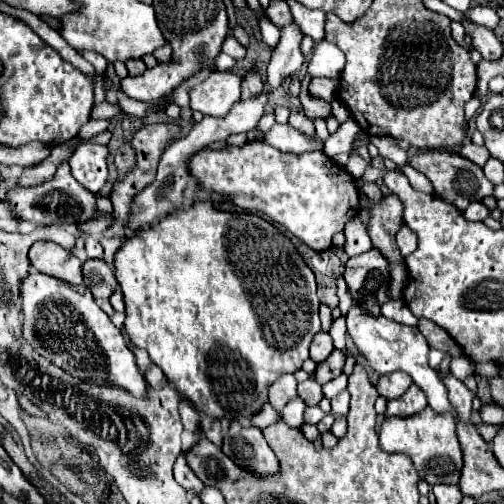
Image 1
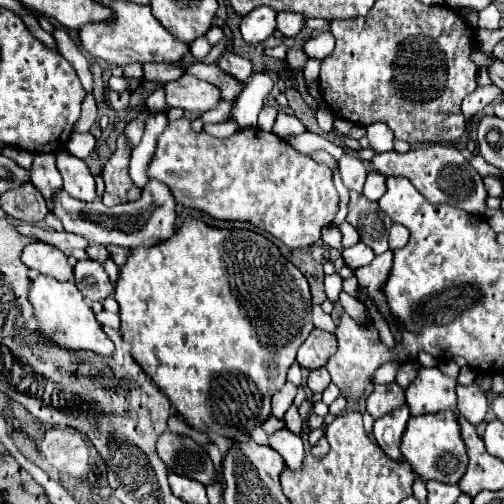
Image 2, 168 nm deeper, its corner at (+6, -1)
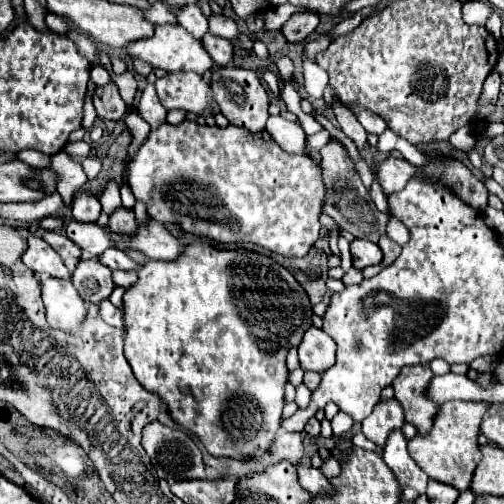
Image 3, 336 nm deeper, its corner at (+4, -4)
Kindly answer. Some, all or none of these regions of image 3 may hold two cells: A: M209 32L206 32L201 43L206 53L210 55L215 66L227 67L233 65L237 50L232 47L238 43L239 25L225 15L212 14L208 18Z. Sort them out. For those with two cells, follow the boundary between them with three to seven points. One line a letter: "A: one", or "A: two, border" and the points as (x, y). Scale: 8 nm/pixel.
A: two, border (209, 32), (222, 37), (235, 43)

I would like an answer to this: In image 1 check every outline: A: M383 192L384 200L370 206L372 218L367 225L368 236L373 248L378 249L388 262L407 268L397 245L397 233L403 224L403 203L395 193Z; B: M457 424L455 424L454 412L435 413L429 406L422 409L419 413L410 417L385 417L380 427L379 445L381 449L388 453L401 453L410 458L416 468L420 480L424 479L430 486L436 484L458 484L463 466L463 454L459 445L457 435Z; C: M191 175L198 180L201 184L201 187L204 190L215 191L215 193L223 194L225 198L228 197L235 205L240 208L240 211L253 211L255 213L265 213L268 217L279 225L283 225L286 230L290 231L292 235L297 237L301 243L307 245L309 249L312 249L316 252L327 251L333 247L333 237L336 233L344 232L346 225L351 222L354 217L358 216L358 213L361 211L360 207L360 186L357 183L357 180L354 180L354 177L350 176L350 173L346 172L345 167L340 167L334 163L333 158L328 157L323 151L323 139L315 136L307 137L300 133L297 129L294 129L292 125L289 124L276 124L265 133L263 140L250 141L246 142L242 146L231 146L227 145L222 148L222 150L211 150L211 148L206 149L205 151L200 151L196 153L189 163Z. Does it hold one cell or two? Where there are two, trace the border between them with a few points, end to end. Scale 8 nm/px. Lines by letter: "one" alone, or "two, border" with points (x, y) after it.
A: one
B: one
C: two, border (262, 140), (282, 152), (299, 154), (309, 150), (322, 150)

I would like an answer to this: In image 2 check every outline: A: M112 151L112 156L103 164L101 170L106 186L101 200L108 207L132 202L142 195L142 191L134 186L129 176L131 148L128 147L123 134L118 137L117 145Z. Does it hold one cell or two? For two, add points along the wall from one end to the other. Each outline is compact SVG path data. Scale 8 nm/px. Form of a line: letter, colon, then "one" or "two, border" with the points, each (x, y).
A: one

